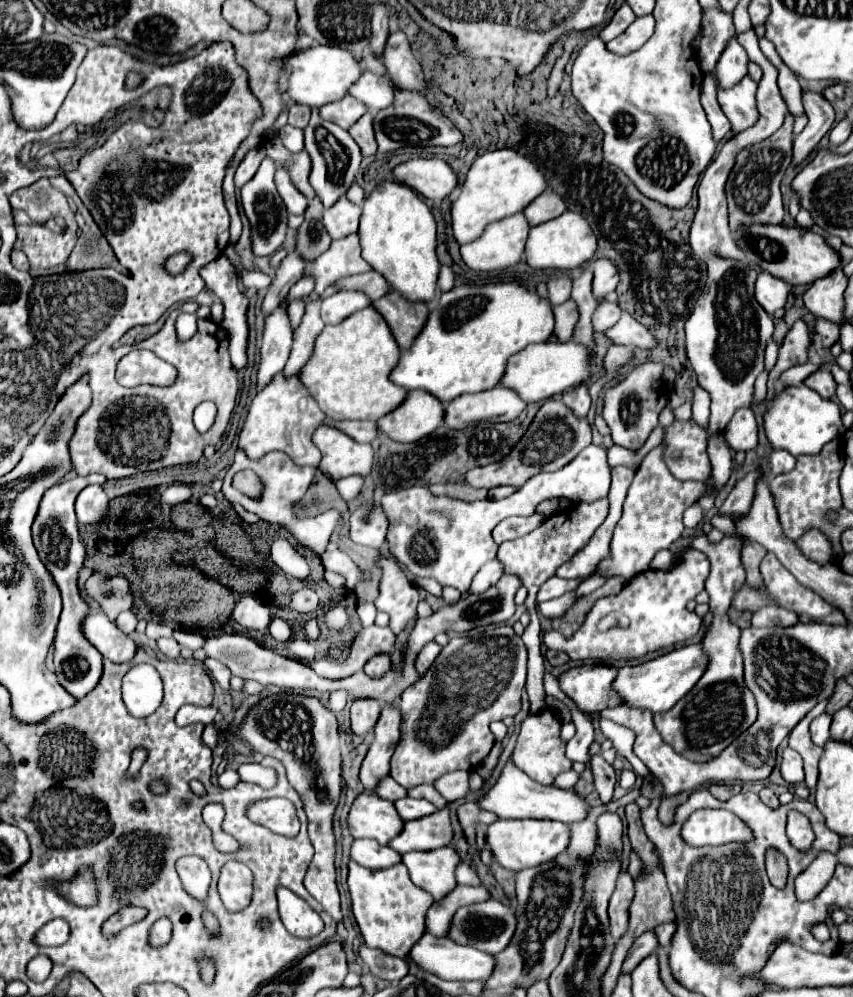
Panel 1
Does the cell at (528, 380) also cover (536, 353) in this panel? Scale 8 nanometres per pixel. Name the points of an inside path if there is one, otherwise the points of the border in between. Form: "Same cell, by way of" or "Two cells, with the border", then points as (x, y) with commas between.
Same cell, by way of (526, 367)

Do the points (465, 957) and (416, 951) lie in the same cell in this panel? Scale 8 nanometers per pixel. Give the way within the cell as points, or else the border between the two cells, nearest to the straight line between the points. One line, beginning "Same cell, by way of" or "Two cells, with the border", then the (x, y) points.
Same cell, by way of (441, 961)

